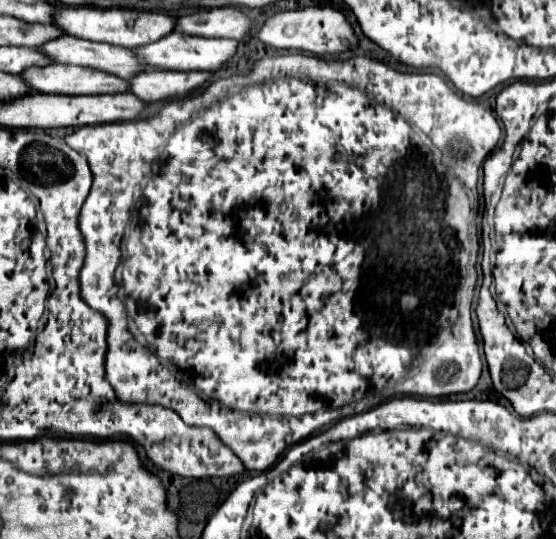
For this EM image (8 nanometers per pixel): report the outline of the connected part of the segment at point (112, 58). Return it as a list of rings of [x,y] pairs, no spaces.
[[[58,36],[38,46],[38,52],[44,54],[54,64],[76,64],[84,68],[94,68],[108,72],[112,76],[120,76],[126,80],[130,72],[138,72],[138,68],[146,68],[134,60],[134,52],[102,42],[92,40],[74,40],[72,36]]]

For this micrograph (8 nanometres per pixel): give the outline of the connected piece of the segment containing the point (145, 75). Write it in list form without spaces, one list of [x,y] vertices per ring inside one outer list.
[[[148,70],[128,78],[128,92],[144,102],[168,100],[188,94],[202,86],[210,78],[210,72],[170,72],[170,70]]]

